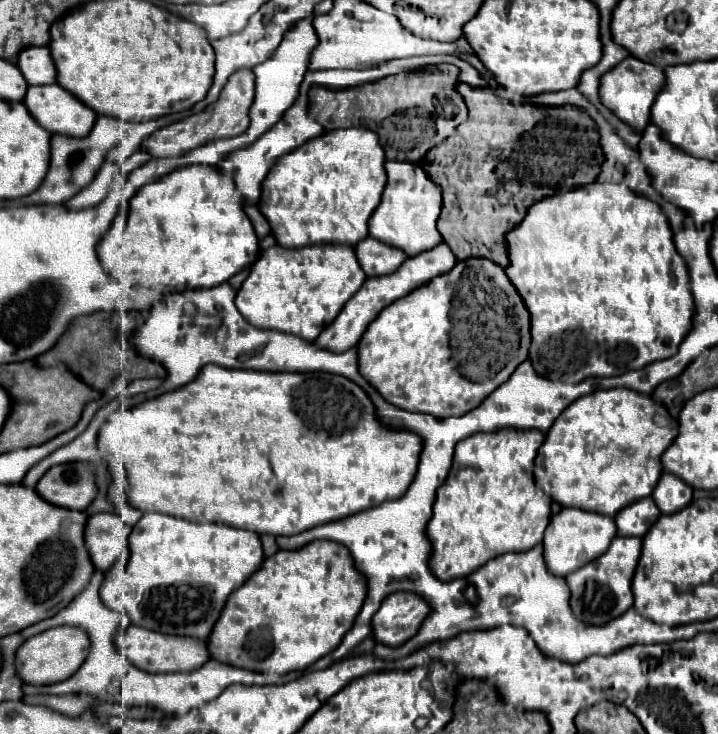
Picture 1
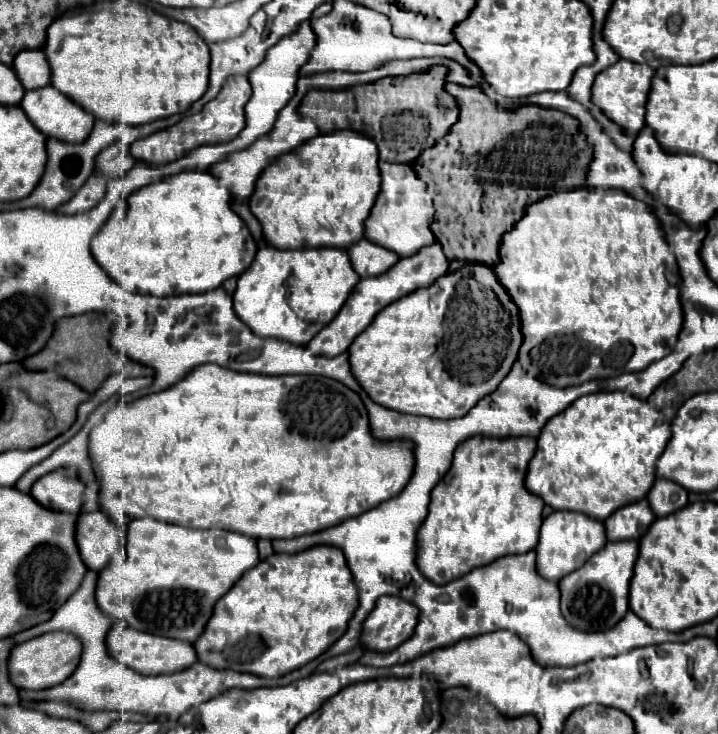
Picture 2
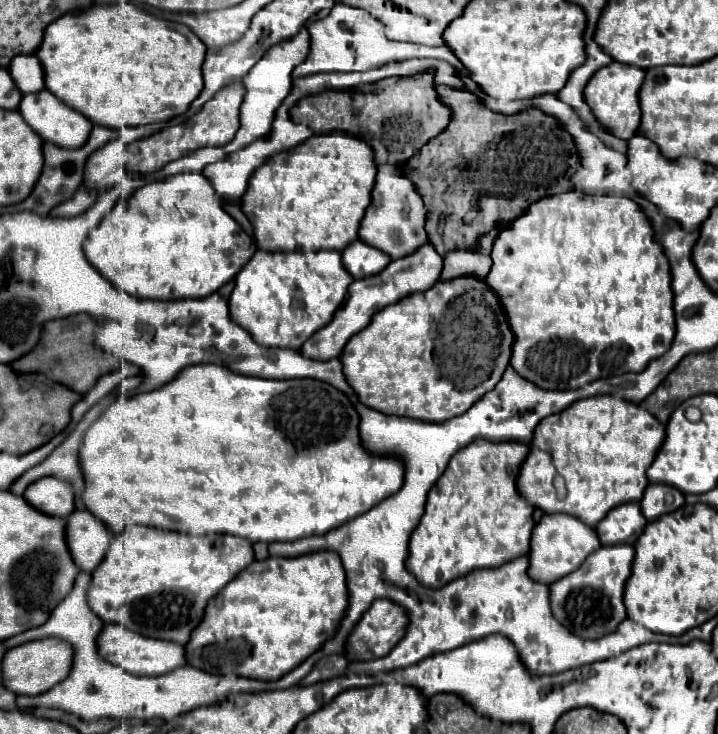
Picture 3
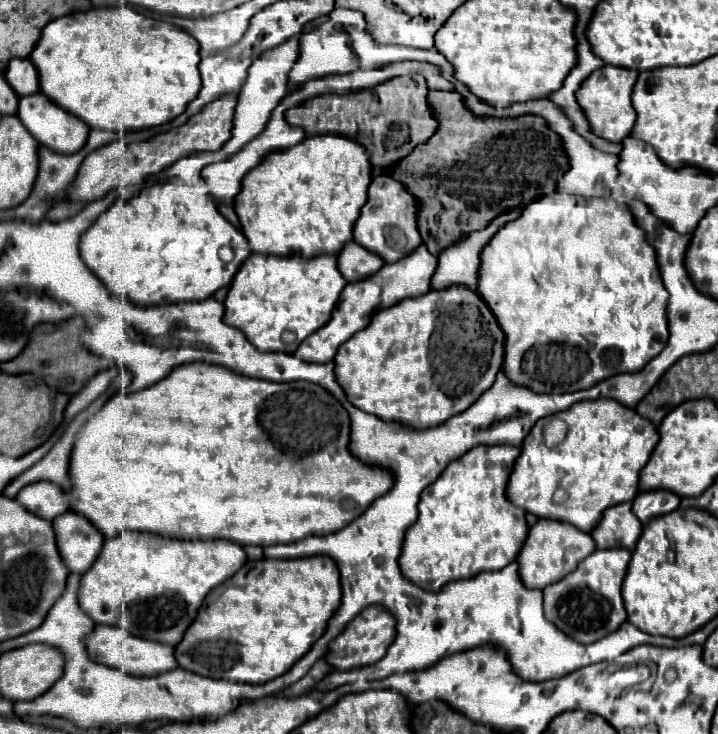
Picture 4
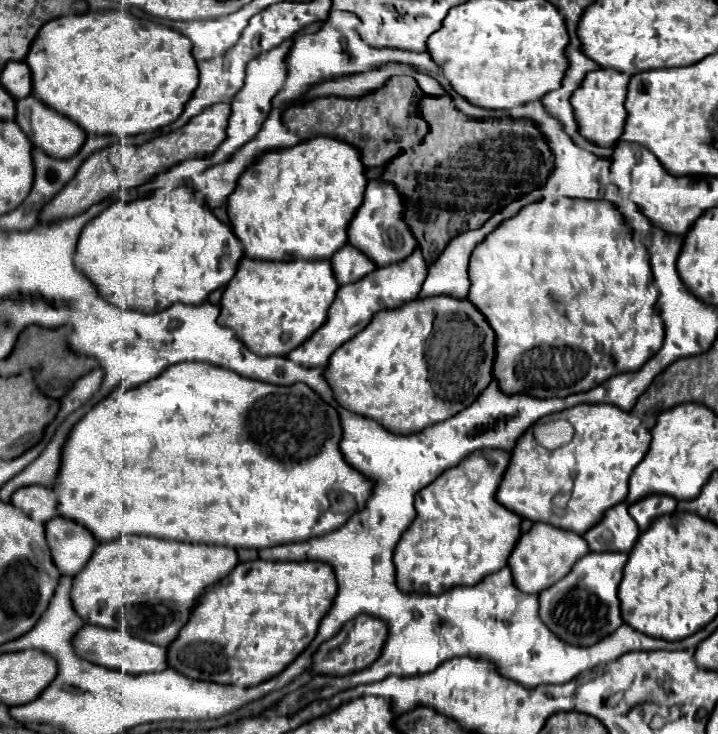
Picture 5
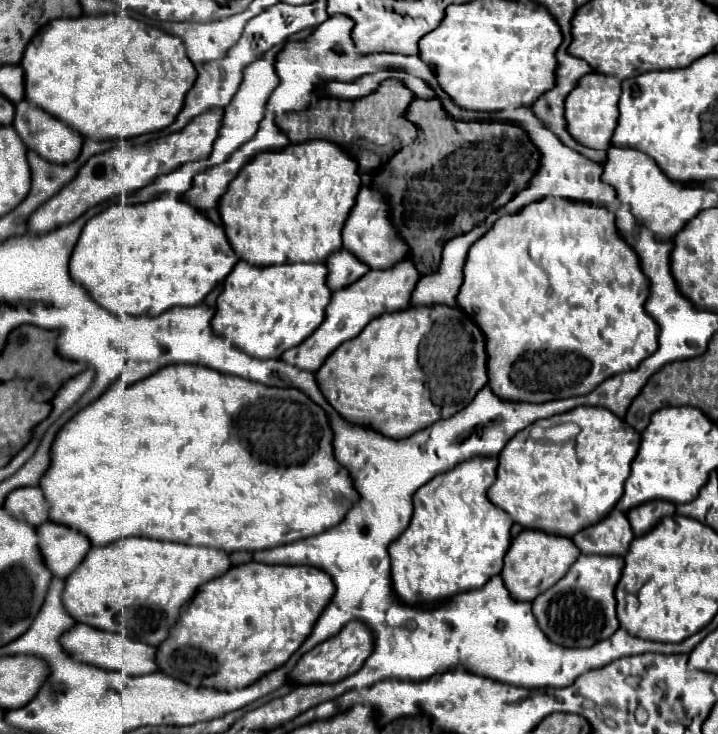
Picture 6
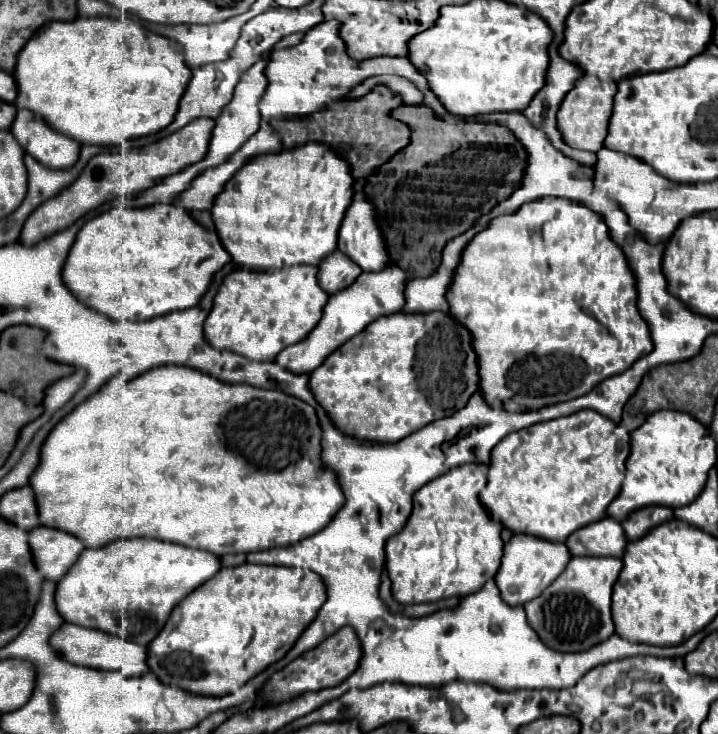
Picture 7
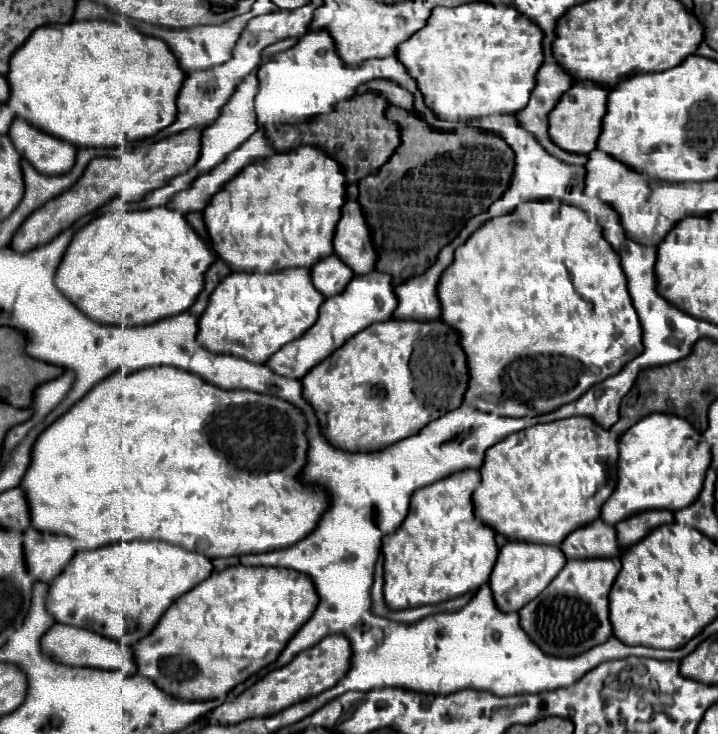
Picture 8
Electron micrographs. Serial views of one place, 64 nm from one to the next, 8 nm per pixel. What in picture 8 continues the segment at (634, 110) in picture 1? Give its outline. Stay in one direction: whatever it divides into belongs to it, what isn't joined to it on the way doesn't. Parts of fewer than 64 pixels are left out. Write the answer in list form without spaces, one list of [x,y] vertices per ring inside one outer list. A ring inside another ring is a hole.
[[[576,82],[568,92],[564,92],[548,116],[548,134],[552,142],[572,154],[588,154],[596,148],[596,138],[600,134],[602,116],[606,112],[608,88],[594,82]]]

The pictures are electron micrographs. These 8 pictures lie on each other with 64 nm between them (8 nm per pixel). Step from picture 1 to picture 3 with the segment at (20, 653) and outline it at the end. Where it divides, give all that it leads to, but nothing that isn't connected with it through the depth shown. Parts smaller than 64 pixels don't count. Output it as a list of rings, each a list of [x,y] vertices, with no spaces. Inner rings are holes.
[[[34,640],[22,646],[16,646],[4,654],[2,660],[2,684],[12,690],[16,696],[36,696],[56,686],[64,676],[68,676],[72,664],[72,648],[62,640]]]

